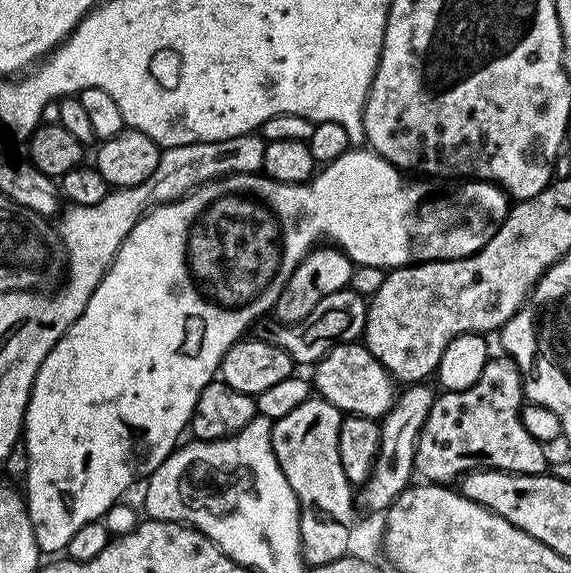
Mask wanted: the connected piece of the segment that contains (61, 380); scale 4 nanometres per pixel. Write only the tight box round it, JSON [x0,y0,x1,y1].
[22,147,510,555]

